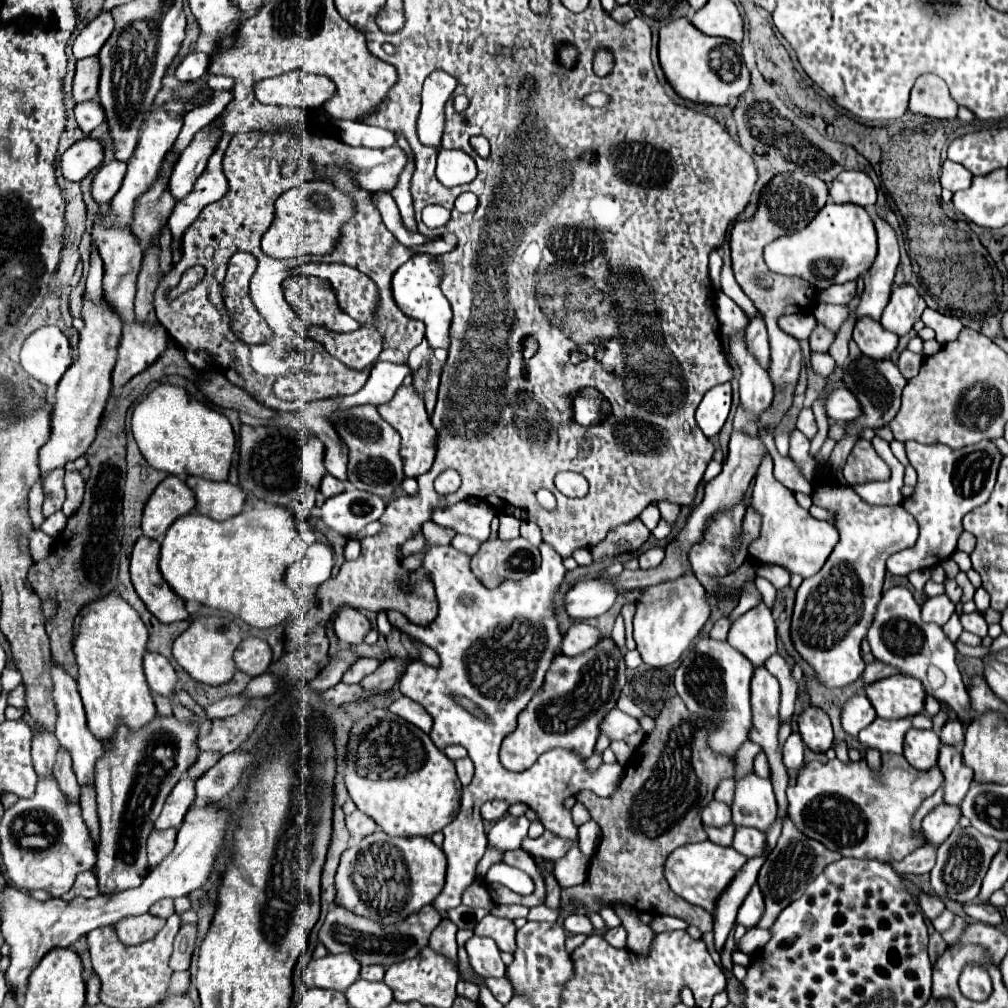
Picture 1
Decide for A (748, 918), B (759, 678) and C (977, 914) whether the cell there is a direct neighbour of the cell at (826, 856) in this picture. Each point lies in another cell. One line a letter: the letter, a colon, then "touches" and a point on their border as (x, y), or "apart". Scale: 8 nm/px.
A: touches (763, 900)
B: touches (780, 832)
C: apart

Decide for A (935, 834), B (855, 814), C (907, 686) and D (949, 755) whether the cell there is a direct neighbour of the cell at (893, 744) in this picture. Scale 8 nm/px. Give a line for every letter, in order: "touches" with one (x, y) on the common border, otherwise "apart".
A: apart
B: touches (891, 753)
C: touches (893, 719)
D: apart

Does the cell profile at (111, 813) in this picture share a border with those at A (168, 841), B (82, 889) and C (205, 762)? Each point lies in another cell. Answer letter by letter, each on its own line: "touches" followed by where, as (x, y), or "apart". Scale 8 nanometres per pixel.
A: touches (145, 847)
B: touches (96, 882)
C: touches (193, 763)

